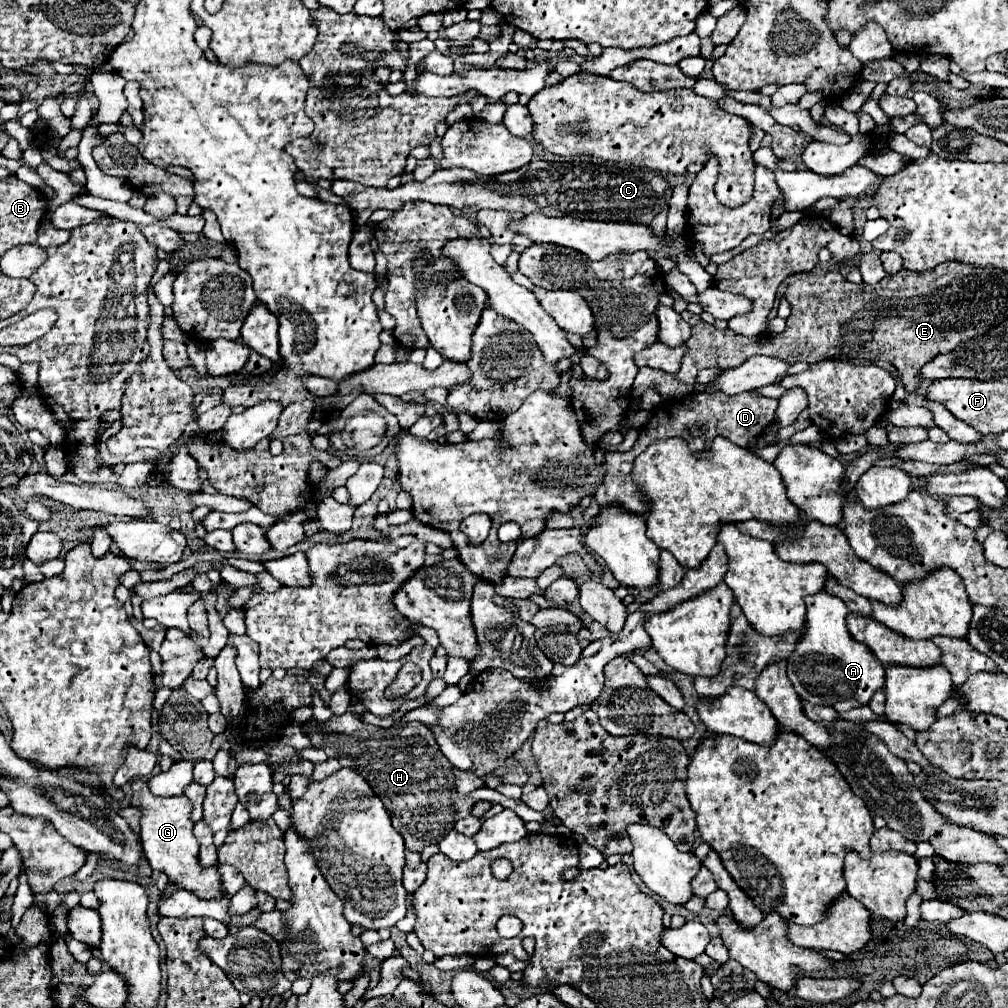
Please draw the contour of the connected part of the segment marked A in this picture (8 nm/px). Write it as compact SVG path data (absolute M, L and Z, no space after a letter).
M819 592L805 598L807 622L801 640L789 654L787 676L801 700L811 704L831 706L837 712L847 712L851 708L867 706L877 690L885 686L885 666L865 648L857 644L845 626L849 610L841 600Z

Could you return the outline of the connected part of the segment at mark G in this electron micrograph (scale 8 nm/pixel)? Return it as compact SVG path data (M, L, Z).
M135 782L133 784L133 798L131 804L141 808L141 838L143 838L143 852L149 860L153 870L161 870L167 874L169 882L177 884L177 888L189 890L195 896L203 900L221 898L223 886L221 886L221 874L217 866L203 868L199 864L199 842L193 836L193 820L191 810L193 804L187 796L171 796L171 798L159 798L153 796L147 784Z

